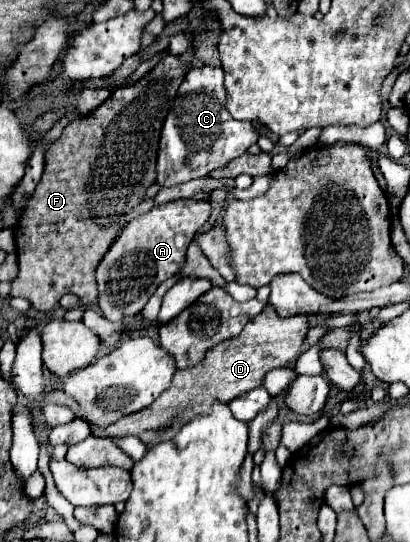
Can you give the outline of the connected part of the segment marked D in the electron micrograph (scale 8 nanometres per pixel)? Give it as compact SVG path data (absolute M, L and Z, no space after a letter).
M266 304L266 308L258 316L254 316L238 336L224 340L222 344L216 344L214 348L210 348L204 354L200 364L184 368L184 370L176 370L170 382L170 388L162 392L154 400L152 406L140 412L128 414L108 428L92 428L92 434L102 436L102 438L138 436L148 448L164 440L170 440L182 428L182 424L192 420L192 416L208 412L214 400L230 402L238 398L240 394L262 386L264 376L270 370L296 364L306 344L306 332L308 332L310 320L312 320L312 314L296 314L296 316L280 318L274 306Z

